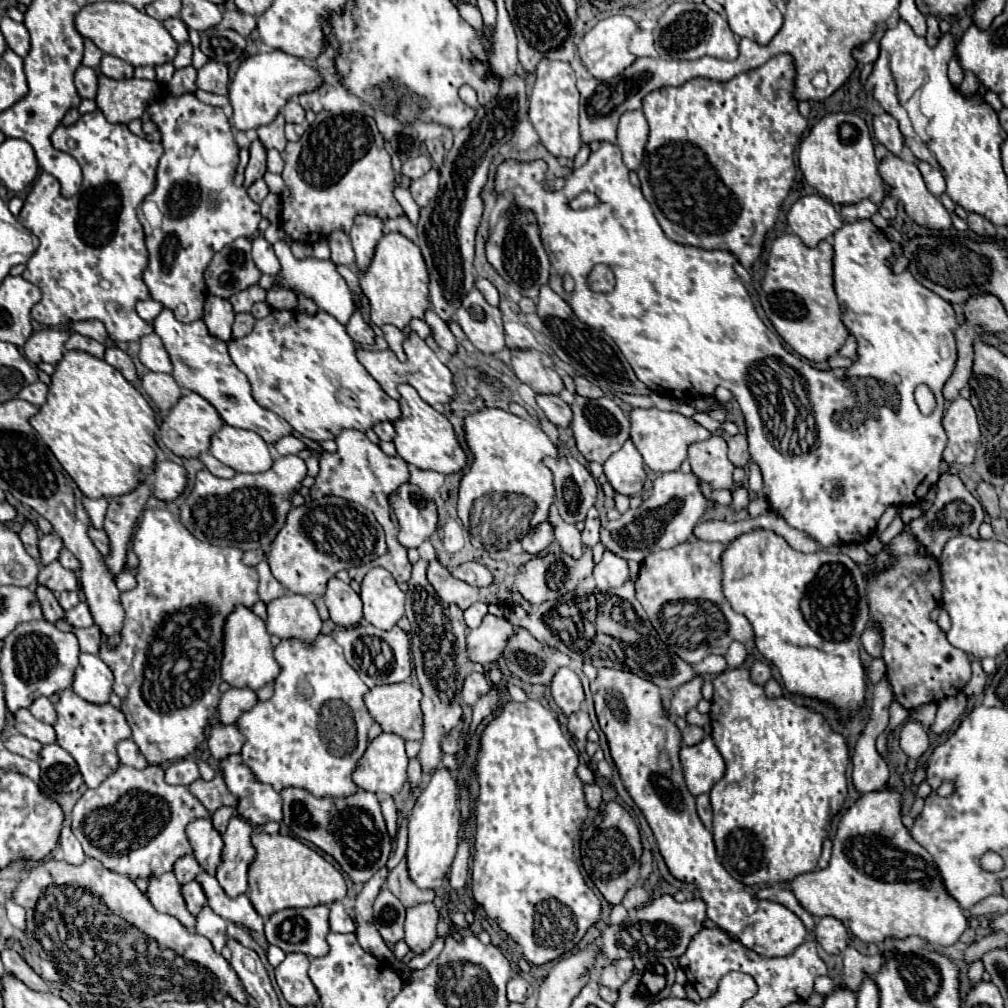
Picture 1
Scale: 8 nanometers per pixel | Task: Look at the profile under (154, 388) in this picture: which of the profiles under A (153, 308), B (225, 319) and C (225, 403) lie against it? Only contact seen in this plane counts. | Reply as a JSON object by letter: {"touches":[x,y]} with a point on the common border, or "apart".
{"A":"apart","B":"apart","C":{"touches":[176,382]}}

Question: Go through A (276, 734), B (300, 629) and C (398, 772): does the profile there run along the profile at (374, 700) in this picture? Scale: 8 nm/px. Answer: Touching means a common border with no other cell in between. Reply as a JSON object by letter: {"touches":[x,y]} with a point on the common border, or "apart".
{"A":{"touches":[366,706]},"B":"apart","C":{"touches":[396,734]}}

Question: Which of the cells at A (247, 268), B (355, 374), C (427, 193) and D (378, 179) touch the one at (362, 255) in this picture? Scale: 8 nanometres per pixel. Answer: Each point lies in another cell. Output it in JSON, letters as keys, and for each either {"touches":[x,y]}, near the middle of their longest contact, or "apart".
{"A":"apart","B":"apart","C":"apart","D":{"touches":[365,213]}}

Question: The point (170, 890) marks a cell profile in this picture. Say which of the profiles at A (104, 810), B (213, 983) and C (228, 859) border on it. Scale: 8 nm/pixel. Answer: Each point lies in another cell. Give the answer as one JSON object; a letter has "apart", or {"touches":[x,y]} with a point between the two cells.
{"A":{"touches":[158,875]},"B":{"touches":[167,913]},"C":"apart"}

